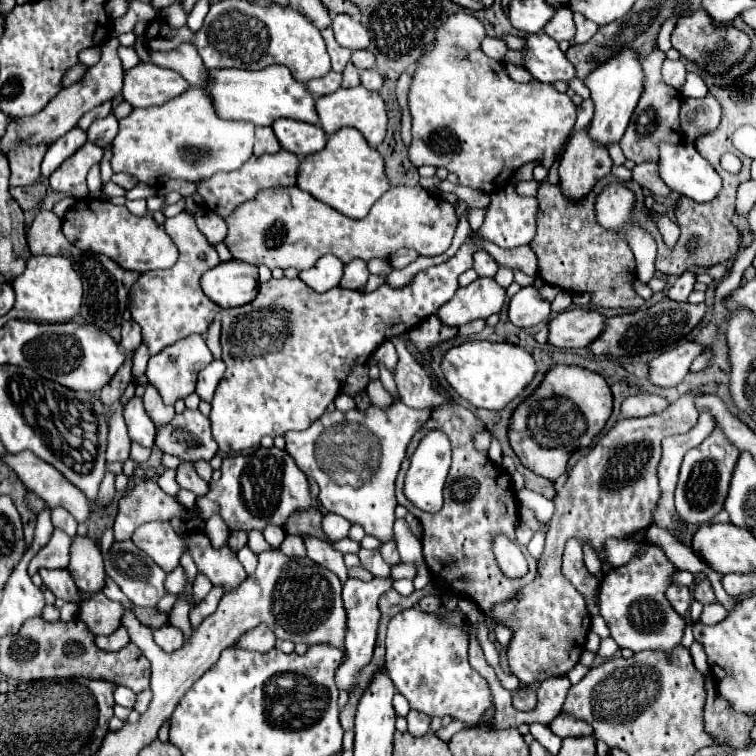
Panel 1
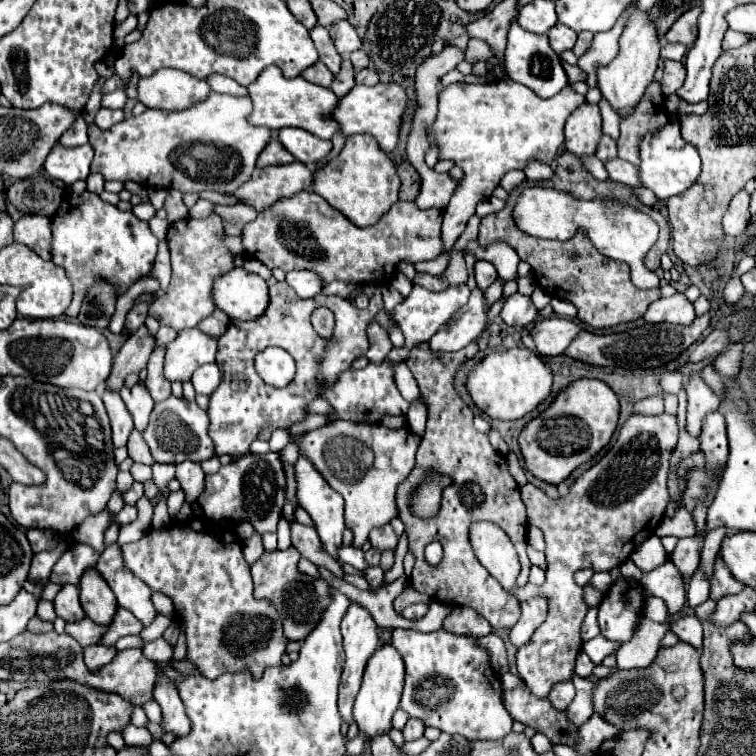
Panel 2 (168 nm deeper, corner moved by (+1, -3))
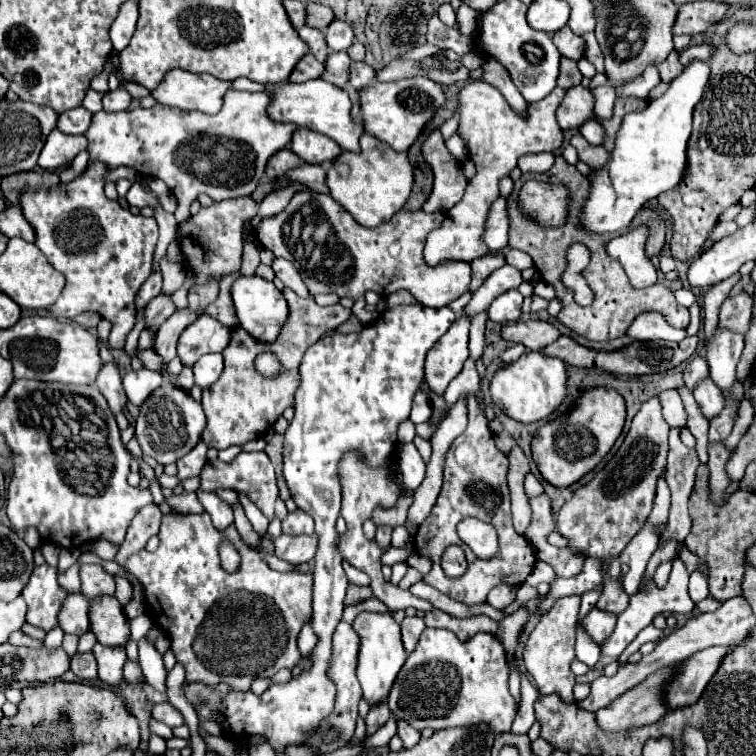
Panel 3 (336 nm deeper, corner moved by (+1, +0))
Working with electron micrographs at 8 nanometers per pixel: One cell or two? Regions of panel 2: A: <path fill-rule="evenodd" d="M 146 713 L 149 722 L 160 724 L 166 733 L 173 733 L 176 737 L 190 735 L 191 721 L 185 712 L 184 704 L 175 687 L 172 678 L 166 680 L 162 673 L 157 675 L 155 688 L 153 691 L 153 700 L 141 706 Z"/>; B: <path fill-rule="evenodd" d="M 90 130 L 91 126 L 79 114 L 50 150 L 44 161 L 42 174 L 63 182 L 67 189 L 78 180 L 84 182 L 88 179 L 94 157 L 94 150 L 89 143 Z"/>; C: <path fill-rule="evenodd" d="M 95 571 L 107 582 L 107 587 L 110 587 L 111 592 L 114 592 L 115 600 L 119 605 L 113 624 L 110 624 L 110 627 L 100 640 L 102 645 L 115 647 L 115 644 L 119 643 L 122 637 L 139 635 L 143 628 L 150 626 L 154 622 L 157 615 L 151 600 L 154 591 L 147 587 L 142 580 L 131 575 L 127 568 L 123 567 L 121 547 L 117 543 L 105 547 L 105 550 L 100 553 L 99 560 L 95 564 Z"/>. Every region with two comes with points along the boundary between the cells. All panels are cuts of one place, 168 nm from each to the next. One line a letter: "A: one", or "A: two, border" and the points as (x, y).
A: two, border (153, 700), (159, 705), (162, 716), (161, 724)
B: two, border (59, 142), (66, 146), (88, 143)
C: two, border (119, 607), (125, 607), (143, 627)

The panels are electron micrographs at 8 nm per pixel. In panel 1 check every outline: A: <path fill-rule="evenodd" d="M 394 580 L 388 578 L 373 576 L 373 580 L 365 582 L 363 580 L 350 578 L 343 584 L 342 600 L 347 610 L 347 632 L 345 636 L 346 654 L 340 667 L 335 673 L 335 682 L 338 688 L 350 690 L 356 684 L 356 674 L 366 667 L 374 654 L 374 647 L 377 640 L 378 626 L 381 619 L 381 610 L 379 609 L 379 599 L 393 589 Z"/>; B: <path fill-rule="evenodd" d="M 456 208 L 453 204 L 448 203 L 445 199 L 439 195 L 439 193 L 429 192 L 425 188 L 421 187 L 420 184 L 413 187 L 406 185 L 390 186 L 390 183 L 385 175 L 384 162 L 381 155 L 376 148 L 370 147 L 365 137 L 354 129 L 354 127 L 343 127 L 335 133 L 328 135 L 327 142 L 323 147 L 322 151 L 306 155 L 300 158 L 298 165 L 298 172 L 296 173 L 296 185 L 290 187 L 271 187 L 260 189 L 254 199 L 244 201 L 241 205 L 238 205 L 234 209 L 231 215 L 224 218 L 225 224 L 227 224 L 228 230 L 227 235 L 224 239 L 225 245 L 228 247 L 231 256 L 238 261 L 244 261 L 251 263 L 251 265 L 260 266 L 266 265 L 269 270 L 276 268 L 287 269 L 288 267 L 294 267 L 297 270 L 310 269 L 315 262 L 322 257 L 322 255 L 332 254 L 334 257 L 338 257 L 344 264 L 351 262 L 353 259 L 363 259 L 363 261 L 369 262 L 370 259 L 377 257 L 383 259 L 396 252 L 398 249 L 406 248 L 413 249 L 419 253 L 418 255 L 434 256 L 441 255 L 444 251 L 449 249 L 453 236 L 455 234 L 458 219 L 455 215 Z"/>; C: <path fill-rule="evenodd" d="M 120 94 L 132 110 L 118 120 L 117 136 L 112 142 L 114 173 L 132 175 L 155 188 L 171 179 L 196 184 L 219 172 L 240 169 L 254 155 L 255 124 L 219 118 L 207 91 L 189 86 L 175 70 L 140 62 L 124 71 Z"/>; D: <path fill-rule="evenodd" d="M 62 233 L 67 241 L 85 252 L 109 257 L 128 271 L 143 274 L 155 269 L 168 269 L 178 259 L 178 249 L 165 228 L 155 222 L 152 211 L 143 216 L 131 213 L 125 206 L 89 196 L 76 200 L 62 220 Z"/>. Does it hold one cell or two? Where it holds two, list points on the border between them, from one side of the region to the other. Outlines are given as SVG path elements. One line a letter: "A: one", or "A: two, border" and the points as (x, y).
A: one
B: two, border (295, 185), (350, 218), (361, 218), (364, 216), (390, 186)
C: two, border (189, 87), (160, 104), (132, 108)
D: one

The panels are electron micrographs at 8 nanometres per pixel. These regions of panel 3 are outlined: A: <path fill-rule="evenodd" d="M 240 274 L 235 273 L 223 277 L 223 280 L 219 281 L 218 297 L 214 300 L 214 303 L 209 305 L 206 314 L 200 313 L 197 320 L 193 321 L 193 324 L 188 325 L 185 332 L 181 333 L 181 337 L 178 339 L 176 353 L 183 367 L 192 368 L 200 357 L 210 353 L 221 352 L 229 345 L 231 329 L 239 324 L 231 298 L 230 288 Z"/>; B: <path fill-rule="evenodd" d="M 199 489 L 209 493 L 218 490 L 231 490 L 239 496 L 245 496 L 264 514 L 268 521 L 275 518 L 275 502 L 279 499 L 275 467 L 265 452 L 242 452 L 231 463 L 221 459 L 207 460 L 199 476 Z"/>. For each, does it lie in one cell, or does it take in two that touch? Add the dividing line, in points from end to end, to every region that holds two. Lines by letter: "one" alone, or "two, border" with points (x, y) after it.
A: two, border (206, 314), (209, 314), (230, 329)
B: one

